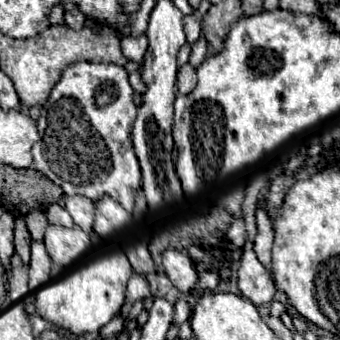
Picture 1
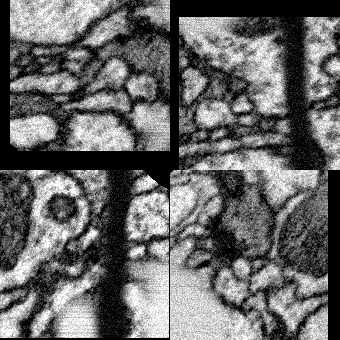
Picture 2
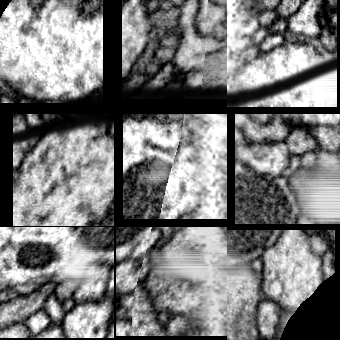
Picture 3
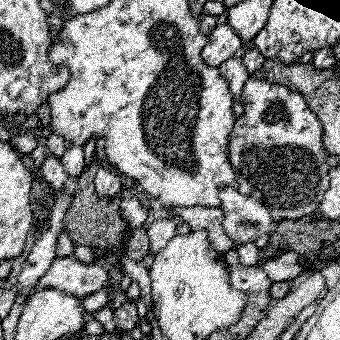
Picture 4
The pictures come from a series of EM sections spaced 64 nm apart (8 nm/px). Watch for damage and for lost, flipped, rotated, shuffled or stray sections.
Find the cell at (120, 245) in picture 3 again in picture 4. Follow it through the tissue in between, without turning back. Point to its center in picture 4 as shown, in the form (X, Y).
(133, 80)

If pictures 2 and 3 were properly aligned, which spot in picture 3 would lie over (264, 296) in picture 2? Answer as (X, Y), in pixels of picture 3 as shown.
(266, 144)

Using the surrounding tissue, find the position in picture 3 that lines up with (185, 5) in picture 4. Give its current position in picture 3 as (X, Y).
(31, 287)

